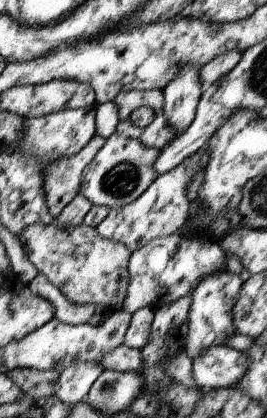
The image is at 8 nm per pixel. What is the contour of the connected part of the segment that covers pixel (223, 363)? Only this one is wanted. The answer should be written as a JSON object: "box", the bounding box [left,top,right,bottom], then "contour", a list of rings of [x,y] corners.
{"box":[191,345,249,390],"contour":[[[228,345],[215,346],[197,356],[191,364],[191,376],[203,390],[234,388],[249,370],[244,351]]]}

